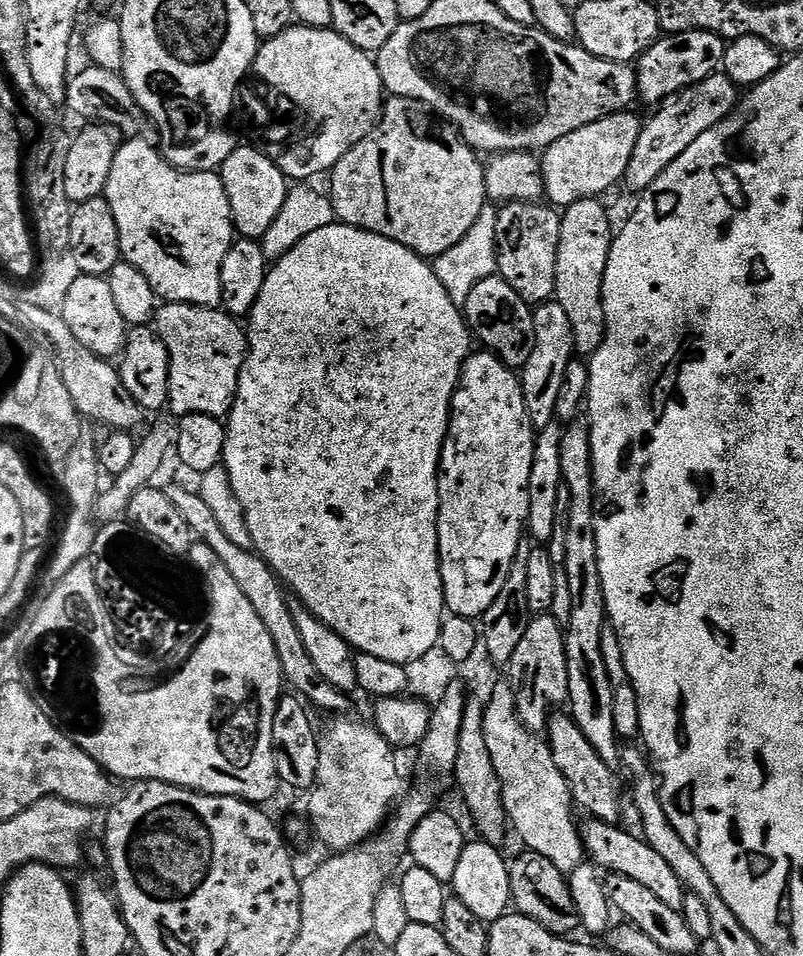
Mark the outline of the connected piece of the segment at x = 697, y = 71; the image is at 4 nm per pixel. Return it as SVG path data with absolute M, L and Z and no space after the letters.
M690 30L673 36L661 35L655 44L641 54L635 65L639 99L651 106L660 106L679 92L701 84L715 72L721 71L725 47L723 36L706 30Z

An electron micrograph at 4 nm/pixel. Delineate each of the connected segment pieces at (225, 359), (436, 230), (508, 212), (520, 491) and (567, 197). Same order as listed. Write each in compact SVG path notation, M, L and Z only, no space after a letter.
M164 302L156 309L154 327L168 351L168 403L173 417L210 414L227 417L236 401L248 338L239 319L220 308Z
M389 95L384 101L384 111L380 113L380 120L375 128L372 129L371 134L366 138L362 138L362 142L354 145L332 167L330 173L330 179L332 179L330 195L332 197L332 205L336 211L336 219L339 223L349 224L355 228L361 228L367 232L390 238L394 242L406 246L410 251L417 252L419 256L425 258L438 257L446 250L450 250L450 246L455 246L457 242L462 242L462 238L466 238L466 230L470 230L470 226L474 226L474 222L478 222L478 214L482 214L482 210L486 206L486 193L484 190L485 165L482 160L480 164L479 159L481 160L481 157L477 155L471 146L464 142L464 139L460 137L459 131L453 128L447 120L437 116L427 104L418 102L414 98Z
M518 200L497 211L496 267L498 274L529 306L551 301L556 294L561 213L544 202Z
M476 350L464 363L460 371L460 381L456 392L452 395L452 418L448 421L448 437L444 440L444 449L440 455L440 513L438 514L438 550L440 551L440 577L444 583L444 607L451 615L465 616L467 620L483 617L490 606L494 606L494 598L506 586L506 578L510 574L510 566L516 557L518 542L526 532L528 511L530 510L530 466L534 466L534 446L538 432L530 422L530 414L526 410L524 388L520 384L520 376L513 369L506 367L496 355L487 350Z
M632 110L619 112L598 122L590 122L590 126L582 126L582 130L574 130L574 134L566 134L566 138L558 138L558 142L543 149L544 191L557 209L566 209L579 200L603 197L603 192L610 191L616 183L619 185L623 181L626 166L630 166L630 154L634 154L634 145L638 142L642 127L641 117L636 117L634 113Z

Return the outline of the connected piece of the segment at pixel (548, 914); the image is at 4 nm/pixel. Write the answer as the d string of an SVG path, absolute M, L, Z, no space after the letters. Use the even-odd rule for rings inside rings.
M527 850L509 863L510 894L515 911L521 912L526 918L534 918L542 926L546 926L558 936L568 936L581 927L578 907L571 898L569 877L554 862L542 858L542 854L534 854Z

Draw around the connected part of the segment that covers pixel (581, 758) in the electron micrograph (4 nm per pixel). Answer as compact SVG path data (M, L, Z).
M553 713L548 720L546 739L554 758L554 764L562 771L571 788L573 803L580 809L584 808L593 819L604 821L607 824L619 825L622 816L622 804L620 802L620 790L618 788L617 773L615 769L608 767L598 752L594 750L578 724L574 722L569 713Z

